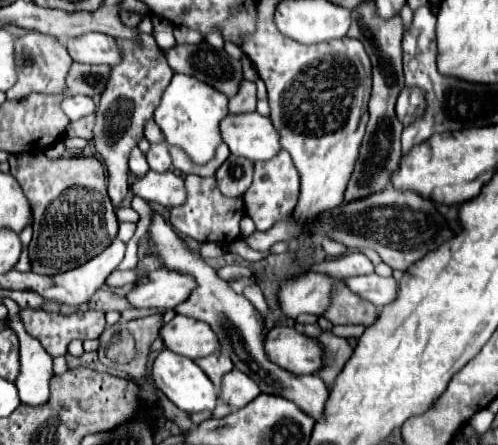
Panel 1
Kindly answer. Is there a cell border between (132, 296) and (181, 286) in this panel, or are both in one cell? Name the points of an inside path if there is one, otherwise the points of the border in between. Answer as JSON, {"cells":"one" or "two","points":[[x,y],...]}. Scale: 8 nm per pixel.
{"cells":"one","points":[[157,289]]}

